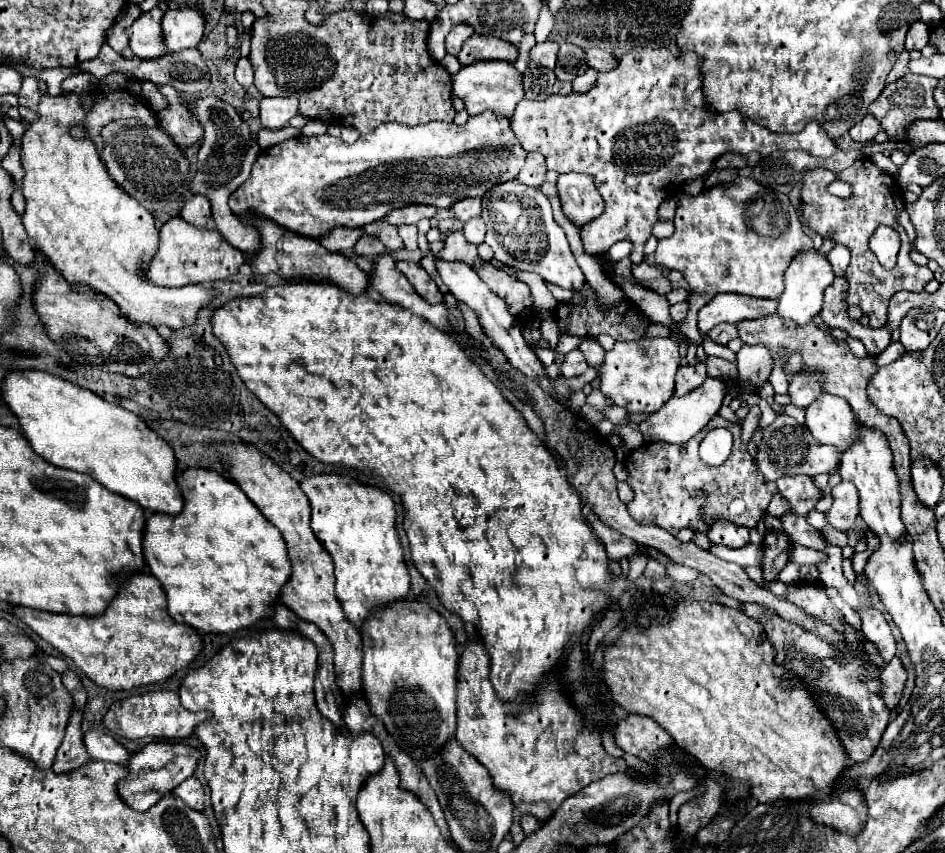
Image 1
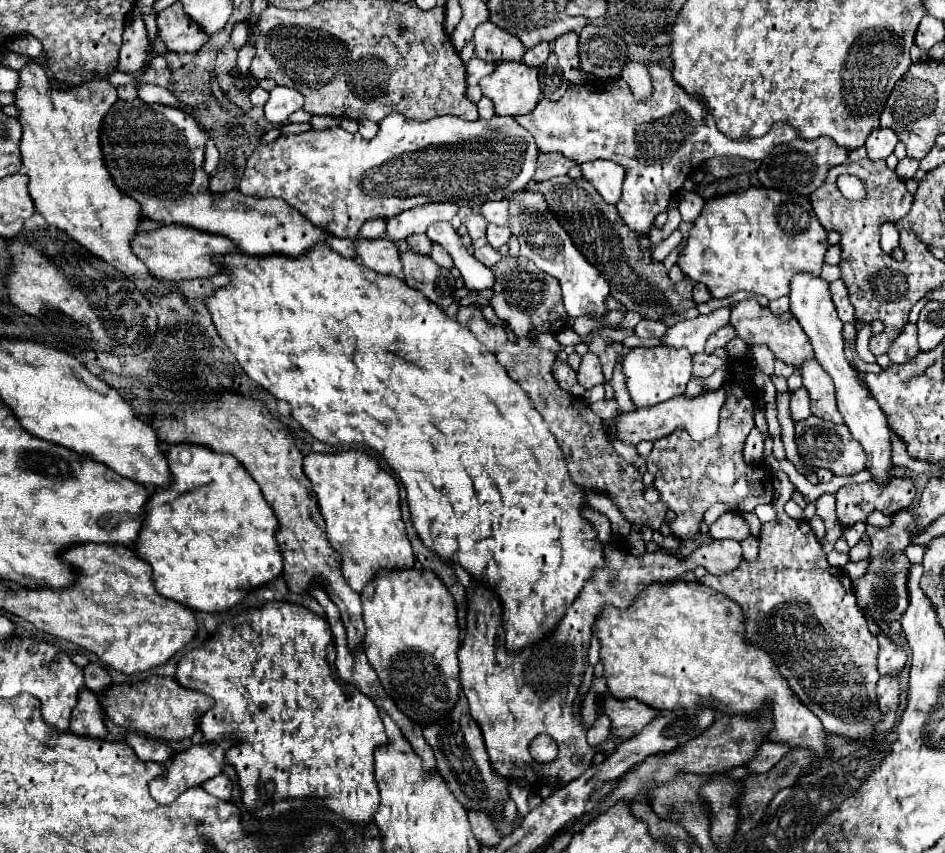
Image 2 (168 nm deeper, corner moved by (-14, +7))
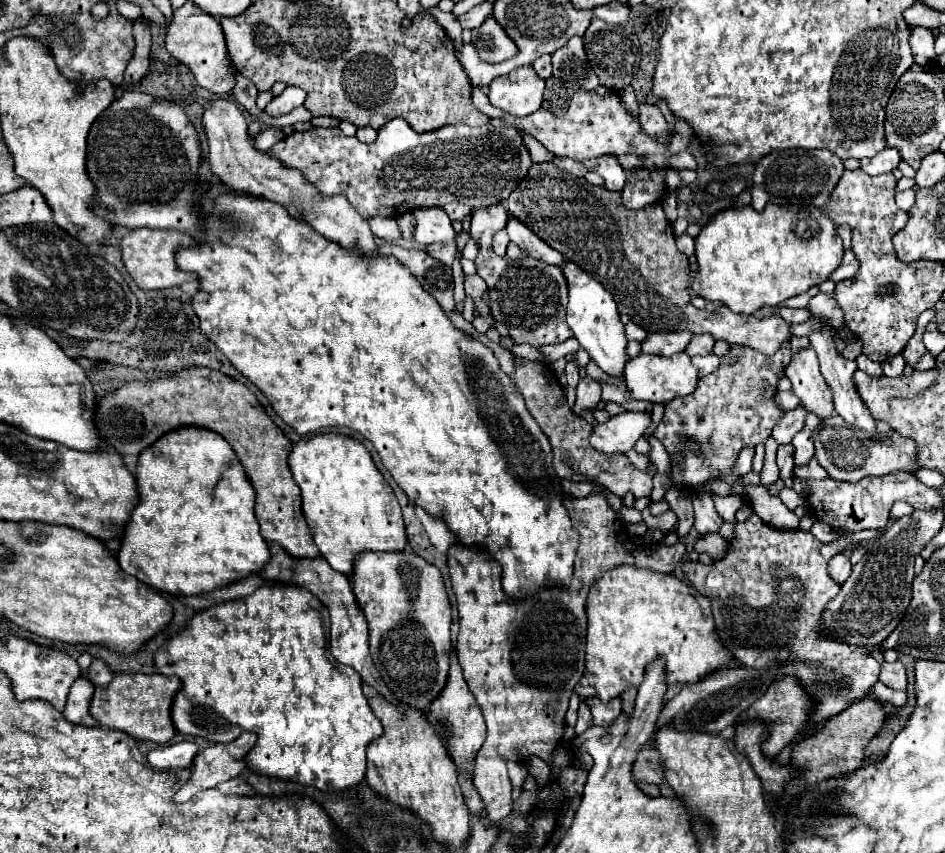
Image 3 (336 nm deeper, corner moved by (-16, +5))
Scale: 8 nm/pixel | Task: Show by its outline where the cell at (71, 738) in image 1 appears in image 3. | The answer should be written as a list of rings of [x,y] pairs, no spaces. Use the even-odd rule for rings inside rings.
[[[84,677],[76,679],[76,685],[72,685],[72,689],[70,689],[66,709],[64,709],[64,717],[70,723],[84,725],[84,727],[96,727],[98,725],[98,721],[90,715],[92,693],[94,693],[94,685],[88,679],[84,679]]]

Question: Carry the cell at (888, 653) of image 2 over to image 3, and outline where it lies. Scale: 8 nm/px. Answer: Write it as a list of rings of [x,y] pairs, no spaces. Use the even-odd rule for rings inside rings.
[[[898,659],[894,663],[884,661],[880,669],[880,681],[890,689],[906,689],[906,669],[904,663]]]

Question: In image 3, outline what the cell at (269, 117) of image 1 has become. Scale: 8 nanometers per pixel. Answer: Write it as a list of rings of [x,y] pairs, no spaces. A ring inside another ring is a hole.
[[[286,87],[280,95],[276,95],[276,97],[266,105],[264,113],[270,115],[270,117],[286,115],[286,113],[290,113],[292,109],[300,107],[300,105],[304,103],[304,99],[306,99],[306,93],[304,93],[302,89],[298,89],[298,87]]]

